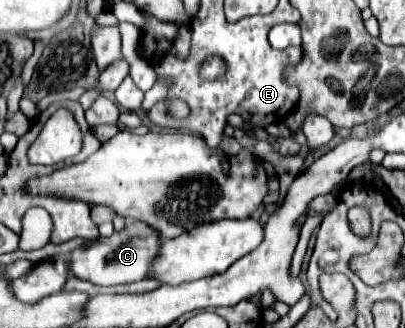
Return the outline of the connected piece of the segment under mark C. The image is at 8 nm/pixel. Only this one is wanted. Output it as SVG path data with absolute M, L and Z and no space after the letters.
M127 221L127 225L121 231L115 231L111 237L99 237L75 249L71 253L71 273L95 285L121 285L141 281L149 275L153 257L159 255L159 249L161 237L155 233L155 229L151 229L151 225L143 225L141 221Z

